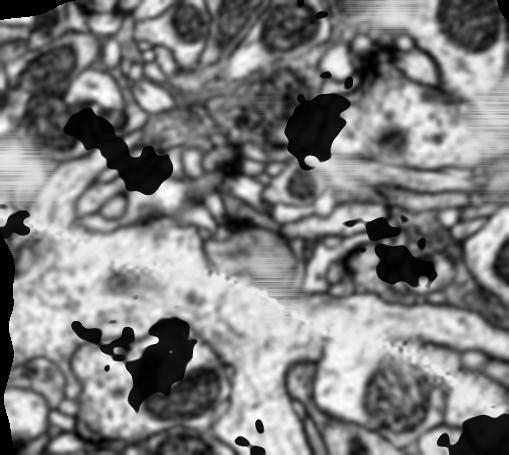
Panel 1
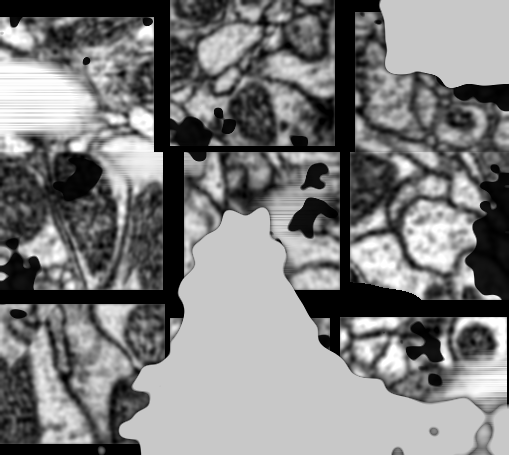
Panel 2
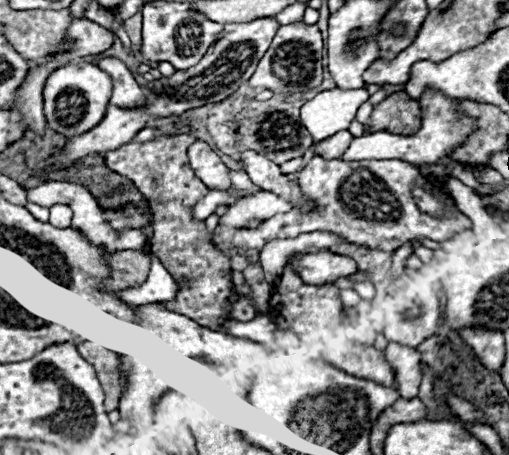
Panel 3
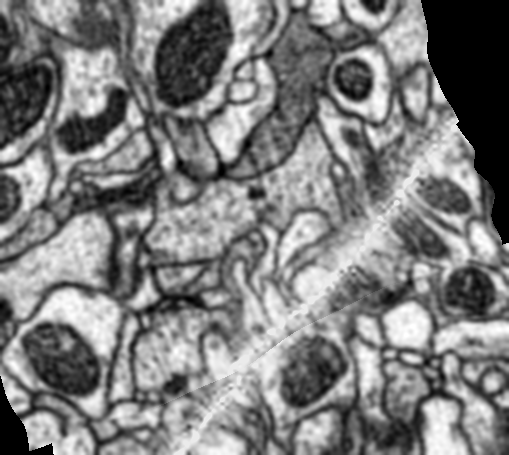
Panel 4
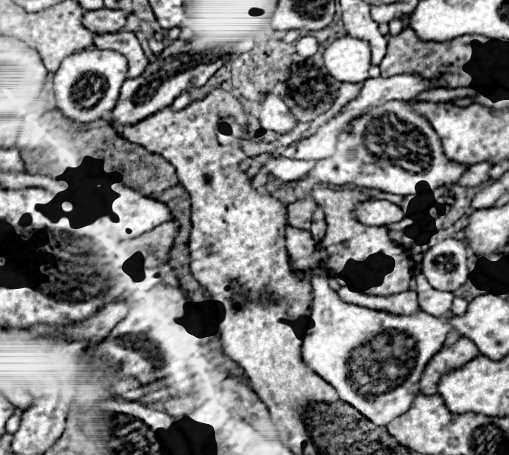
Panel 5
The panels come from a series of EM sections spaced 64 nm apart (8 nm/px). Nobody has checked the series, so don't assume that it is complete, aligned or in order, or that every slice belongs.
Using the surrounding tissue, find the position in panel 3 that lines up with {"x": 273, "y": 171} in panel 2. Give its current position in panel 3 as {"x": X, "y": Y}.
{"x": 226, "y": 263}

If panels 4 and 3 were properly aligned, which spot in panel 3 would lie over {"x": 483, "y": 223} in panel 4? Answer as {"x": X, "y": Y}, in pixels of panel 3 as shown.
{"x": 218, "y": 5}

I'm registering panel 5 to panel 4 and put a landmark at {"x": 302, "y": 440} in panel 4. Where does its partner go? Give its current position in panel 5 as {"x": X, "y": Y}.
{"x": 466, "y": 146}

